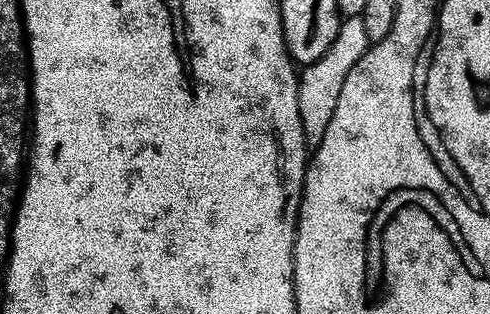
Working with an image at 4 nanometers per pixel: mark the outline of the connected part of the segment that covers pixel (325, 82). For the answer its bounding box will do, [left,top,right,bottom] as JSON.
[297,17,370,147]

